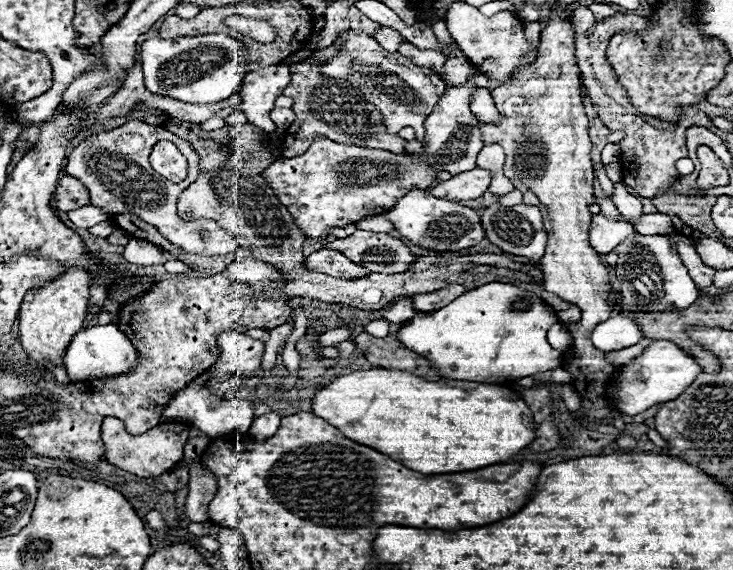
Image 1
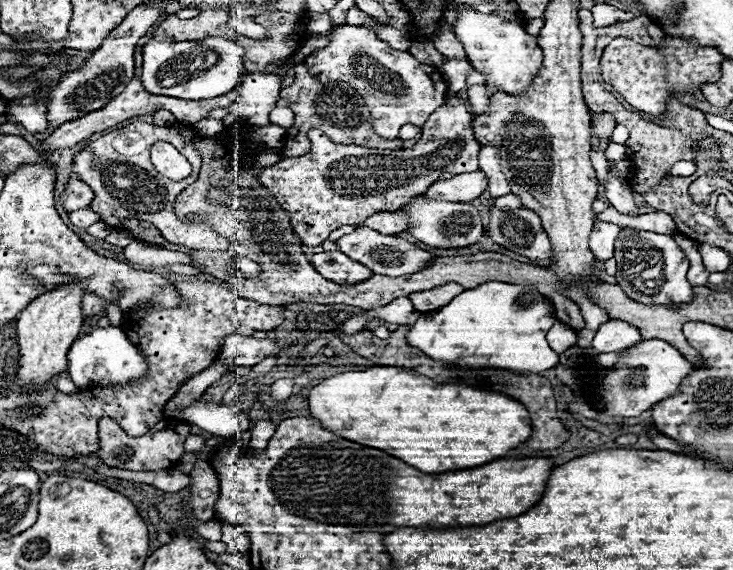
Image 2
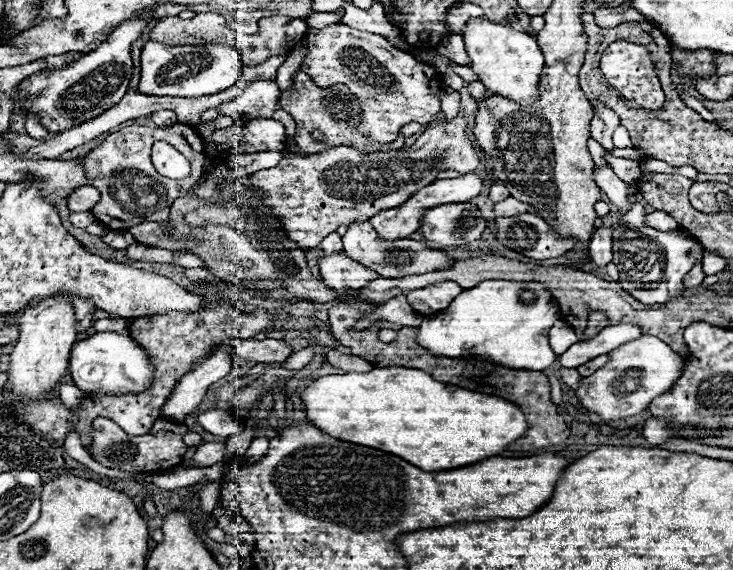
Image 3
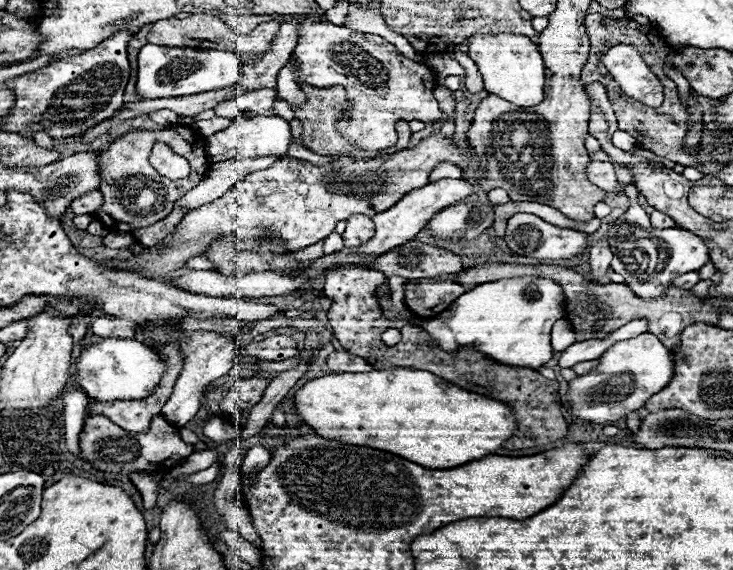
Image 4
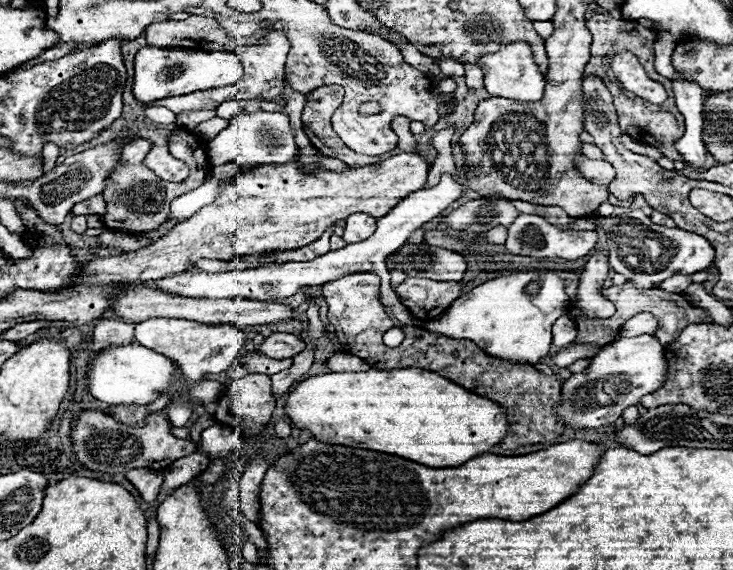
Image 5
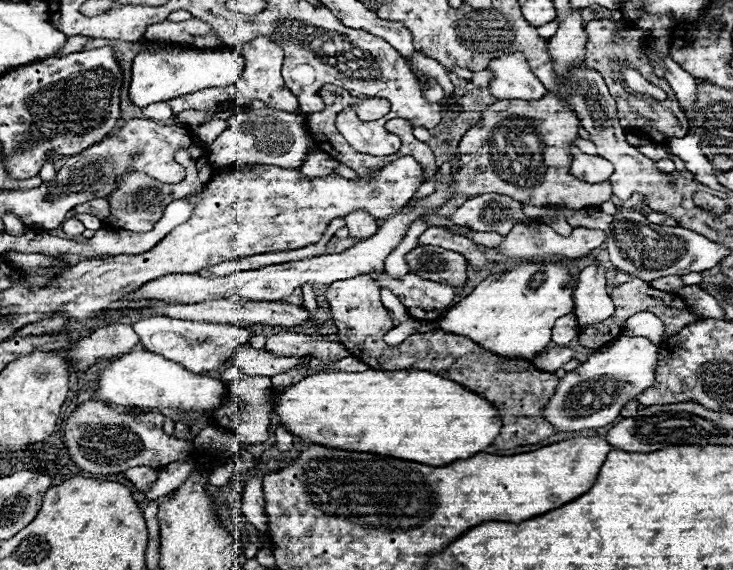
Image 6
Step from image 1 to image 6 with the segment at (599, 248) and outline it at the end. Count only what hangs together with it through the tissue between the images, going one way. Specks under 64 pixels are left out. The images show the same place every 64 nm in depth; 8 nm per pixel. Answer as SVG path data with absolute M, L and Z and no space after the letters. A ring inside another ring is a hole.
M600 262L586 266L574 290L574 314L580 326L590 326L614 314L612 300L606 292L606 268Z

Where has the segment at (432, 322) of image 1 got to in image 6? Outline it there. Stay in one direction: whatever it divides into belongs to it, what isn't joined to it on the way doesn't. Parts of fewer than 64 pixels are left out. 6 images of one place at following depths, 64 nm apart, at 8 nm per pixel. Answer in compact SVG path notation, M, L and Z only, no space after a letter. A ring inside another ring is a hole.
M520 264L514 270L482 280L472 294L436 322L436 328L472 338L472 342L480 342L480 346L494 354L532 360L548 348L554 322L574 310L574 284L576 280L562 264Z

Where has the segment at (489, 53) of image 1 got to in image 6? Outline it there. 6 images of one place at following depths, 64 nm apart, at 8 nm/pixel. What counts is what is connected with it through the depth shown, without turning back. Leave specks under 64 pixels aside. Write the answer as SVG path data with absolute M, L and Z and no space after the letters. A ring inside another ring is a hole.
M520 52L494 58L486 70L494 74L488 88L498 100L540 100L546 94L544 84L534 76Z

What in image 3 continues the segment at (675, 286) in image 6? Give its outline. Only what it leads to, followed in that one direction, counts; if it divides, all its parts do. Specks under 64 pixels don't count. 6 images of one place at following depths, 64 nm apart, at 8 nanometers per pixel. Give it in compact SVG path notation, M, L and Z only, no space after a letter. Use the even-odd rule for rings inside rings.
M698 262L698 264L694 264L692 270L684 276L684 286L686 286L686 288L696 288L696 286L702 284L704 278L706 278L706 274L702 272L702 264Z

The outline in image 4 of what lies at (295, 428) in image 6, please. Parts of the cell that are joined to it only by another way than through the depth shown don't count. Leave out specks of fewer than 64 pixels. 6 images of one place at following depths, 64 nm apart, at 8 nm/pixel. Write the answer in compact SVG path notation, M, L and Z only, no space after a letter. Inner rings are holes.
M414 368L336 372L314 378L296 392L296 412L322 438L386 450L430 470L458 468L472 460L494 454L516 432L516 416L512 414L510 406L492 402L492 398L480 398L480 394L460 390L432 372Z

